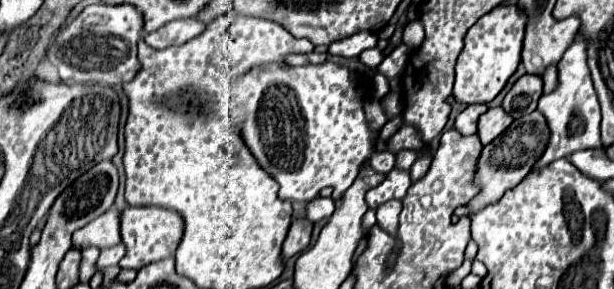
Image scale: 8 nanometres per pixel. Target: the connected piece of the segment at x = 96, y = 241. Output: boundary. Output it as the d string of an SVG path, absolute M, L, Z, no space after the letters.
M116 207L108 209L106 213L102 213L100 217L96 217L94 221L90 221L86 227L78 229L72 235L72 245L78 249L86 249L86 247L112 247L120 241L120 211Z

